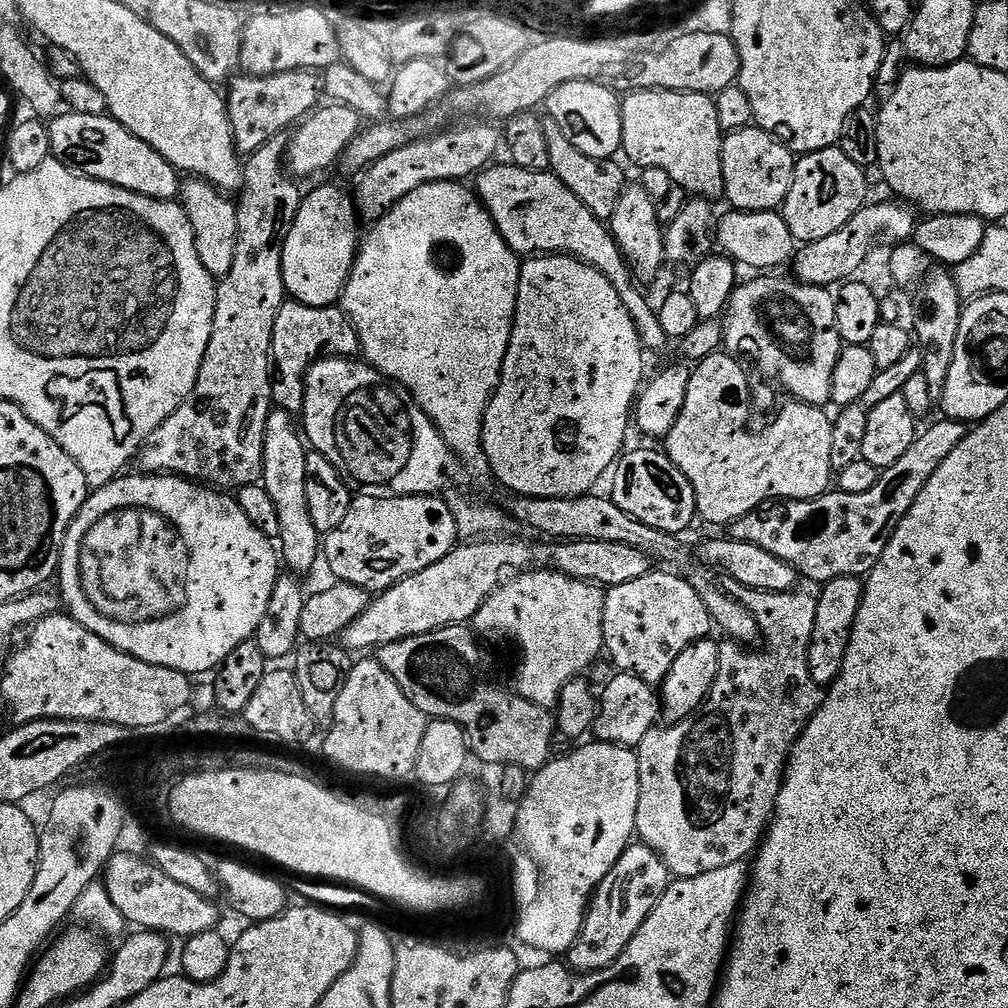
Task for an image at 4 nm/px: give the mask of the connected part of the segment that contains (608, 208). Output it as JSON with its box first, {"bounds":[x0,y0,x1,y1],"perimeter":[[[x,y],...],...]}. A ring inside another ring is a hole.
{"bounds":[543,118,626,222],"perimeter":[[[550,118],[545,119],[543,125],[552,175],[558,177],[571,190],[574,198],[578,198],[578,202],[582,202],[582,206],[586,206],[590,214],[594,214],[599,220],[605,222],[611,221],[614,206],[618,206],[618,198],[622,198],[626,187],[624,172],[615,164],[617,161],[612,158],[599,160],[582,154],[582,150],[578,150],[578,146],[574,146],[574,142],[570,142],[570,138],[562,134],[558,122]]]}

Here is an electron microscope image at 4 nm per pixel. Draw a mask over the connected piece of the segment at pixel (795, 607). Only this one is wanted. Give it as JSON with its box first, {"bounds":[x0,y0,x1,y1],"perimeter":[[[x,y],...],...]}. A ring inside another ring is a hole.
{"bounds":[635,581,822,878],"perimeter":[[[736,581],[730,588],[733,598],[754,614],[764,649],[752,652],[756,650],[742,644],[721,643],[718,674],[704,703],[685,720],[664,726],[668,728],[652,728],[635,749],[640,779],[636,836],[639,843],[650,846],[650,850],[660,855],[669,873],[676,878],[710,874],[710,870],[719,870],[739,860],[747,861],[759,849],[776,811],[788,755],[796,739],[804,733],[804,727],[814,718],[822,699],[821,685],[810,678],[808,665],[816,596],[801,590],[750,590],[750,586]]]}

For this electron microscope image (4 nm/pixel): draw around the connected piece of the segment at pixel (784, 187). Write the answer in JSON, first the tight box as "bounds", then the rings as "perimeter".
{"bounds":[722,126,797,212],"perimeter":[[[759,126],[729,132],[722,150],[724,196],[738,212],[774,212],[783,205],[794,182],[797,157]]]}

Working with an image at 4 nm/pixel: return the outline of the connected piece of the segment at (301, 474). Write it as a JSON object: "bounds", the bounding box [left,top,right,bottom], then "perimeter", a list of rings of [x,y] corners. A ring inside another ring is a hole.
{"bounds":[264,410,322,574],"perimeter":[[[273,410],[266,418],[266,434],[264,435],[264,478],[266,494],[274,502],[278,514],[280,538],[278,552],[284,555],[291,571],[305,574],[315,566],[316,560],[322,556],[322,533],[310,519],[310,505],[306,503],[306,458],[309,449],[305,437],[291,415],[287,412]]]}

